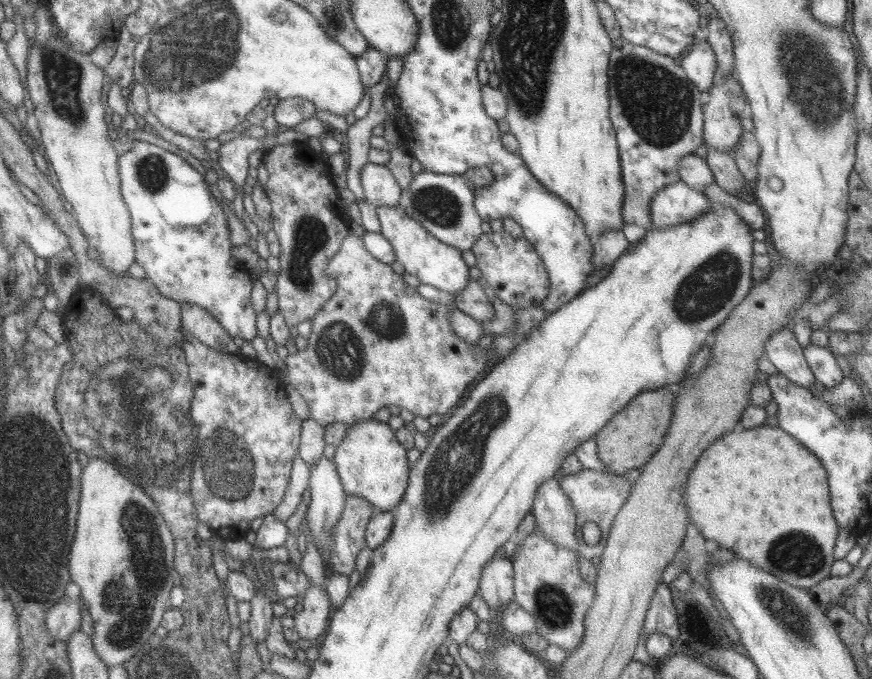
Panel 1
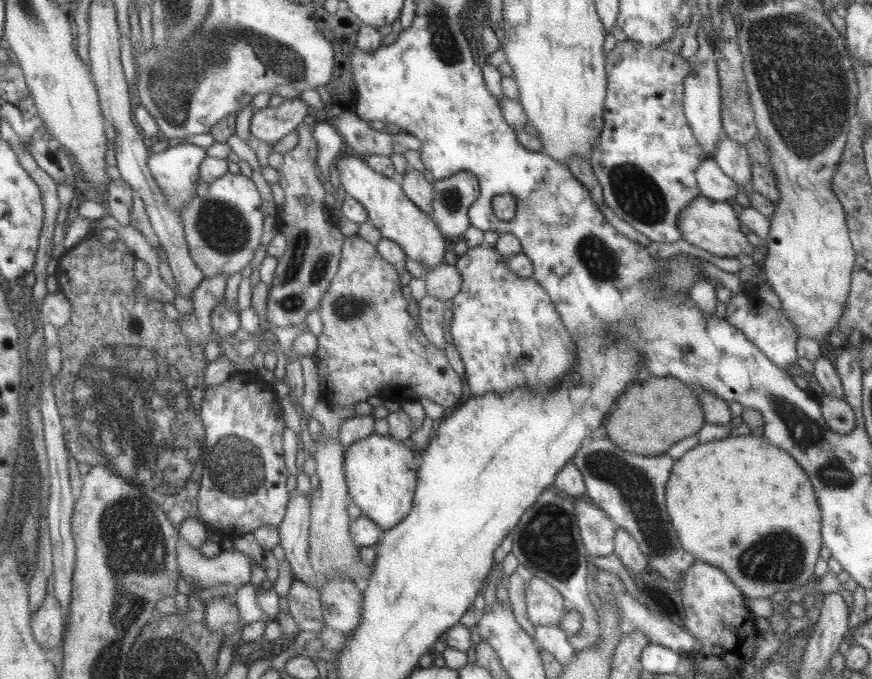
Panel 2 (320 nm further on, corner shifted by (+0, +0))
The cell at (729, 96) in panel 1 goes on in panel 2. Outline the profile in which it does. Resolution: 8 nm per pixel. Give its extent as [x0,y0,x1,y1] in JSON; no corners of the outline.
[713,136,751,186]

